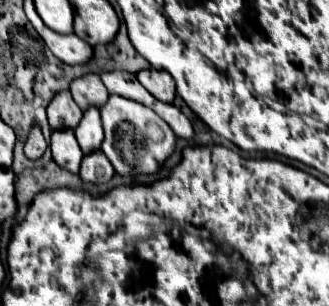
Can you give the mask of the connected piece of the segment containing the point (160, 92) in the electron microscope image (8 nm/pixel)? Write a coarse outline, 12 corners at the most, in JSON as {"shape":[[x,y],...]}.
{"shape":[[163,70],[137,72],[139,82],[161,102],[173,102],[175,80]]}

